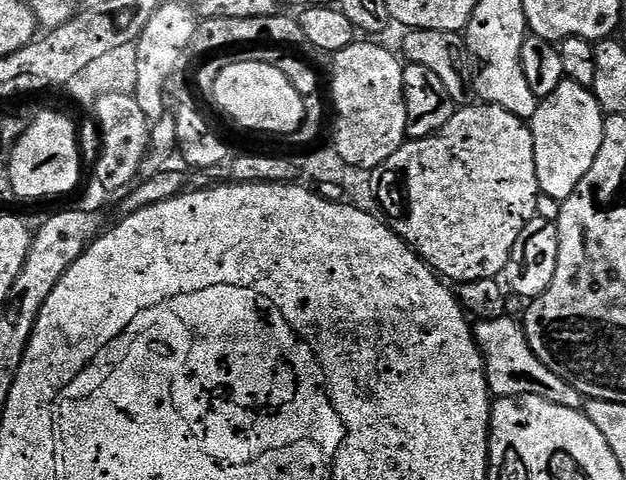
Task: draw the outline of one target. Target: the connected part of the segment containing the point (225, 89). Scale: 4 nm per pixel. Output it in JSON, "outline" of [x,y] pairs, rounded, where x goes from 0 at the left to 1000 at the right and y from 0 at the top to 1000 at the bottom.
{"outline":[[[391,123],[387,131],[369,127],[363,135],[363,144],[356,144],[356,152],[350,152],[345,165],[339,167],[340,206],[380,256],[385,265],[399,265],[404,273],[438,273],[442,281],[455,281],[471,277],[481,265],[481,254],[487,242],[487,221],[478,202],[478,194],[471,194],[471,185],[465,177],[465,169],[458,169],[458,160],[452,160],[447,138],[430,131],[409,131],[404,123]]]}

